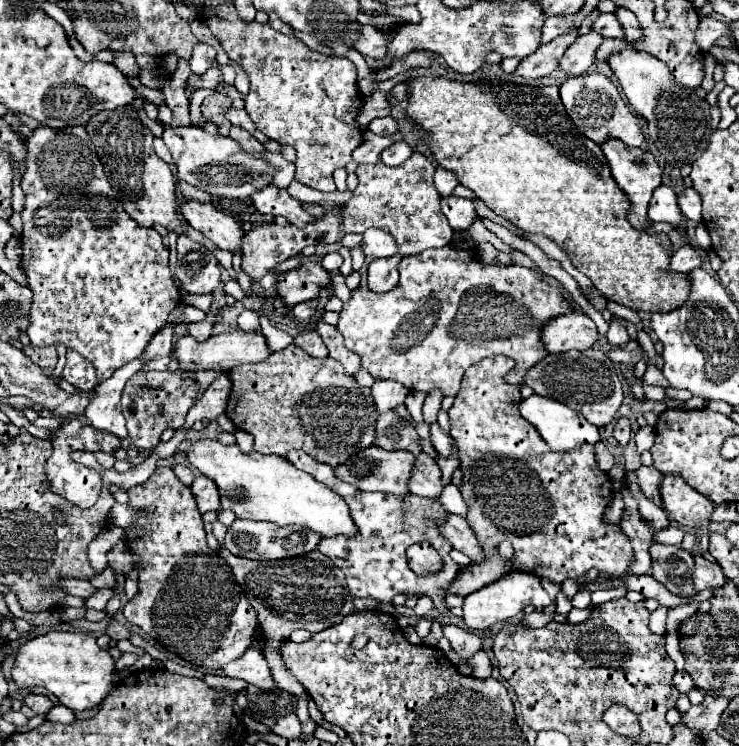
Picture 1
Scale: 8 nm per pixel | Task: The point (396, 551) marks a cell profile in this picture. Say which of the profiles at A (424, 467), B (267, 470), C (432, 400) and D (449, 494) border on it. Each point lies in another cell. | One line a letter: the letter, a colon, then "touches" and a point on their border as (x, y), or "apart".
A: touches (423, 497)
B: touches (353, 522)
C: apart
D: touches (442, 506)

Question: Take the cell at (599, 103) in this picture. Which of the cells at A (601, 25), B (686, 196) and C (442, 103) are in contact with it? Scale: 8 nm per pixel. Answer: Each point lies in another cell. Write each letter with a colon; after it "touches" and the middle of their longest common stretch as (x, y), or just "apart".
A: apart
B: apart
C: touches (572, 120)

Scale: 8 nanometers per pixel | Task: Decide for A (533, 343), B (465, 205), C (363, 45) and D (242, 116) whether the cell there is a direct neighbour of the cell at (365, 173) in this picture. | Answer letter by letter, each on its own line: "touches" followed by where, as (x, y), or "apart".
A: touches (388, 231)
B: touches (444, 215)
C: apart
D: apart

